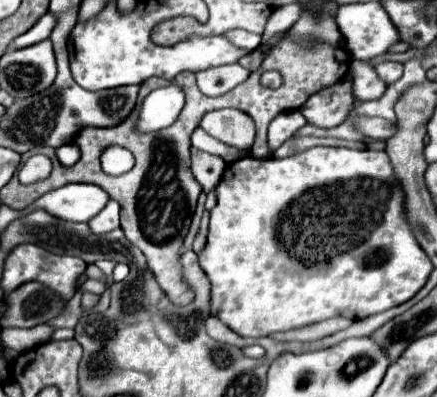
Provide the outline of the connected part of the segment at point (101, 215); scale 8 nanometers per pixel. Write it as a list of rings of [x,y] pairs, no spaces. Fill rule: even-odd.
[[[109,201],[87,225],[93,235],[101,235],[101,233],[109,233],[117,229],[119,227],[119,203]]]

